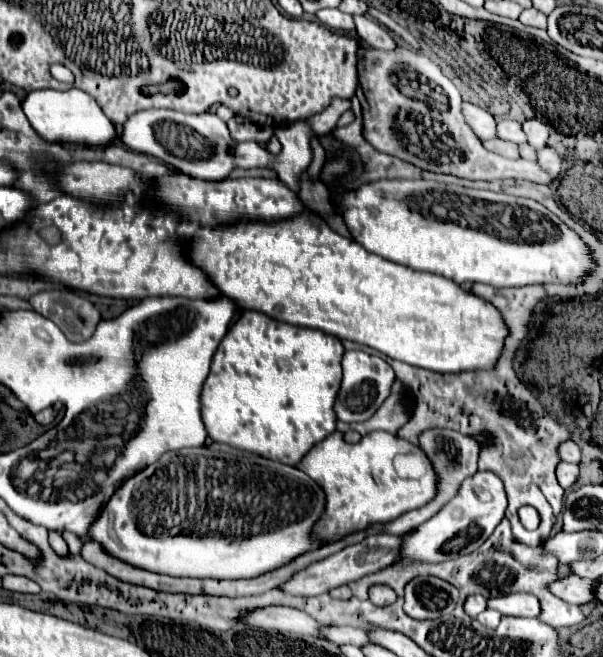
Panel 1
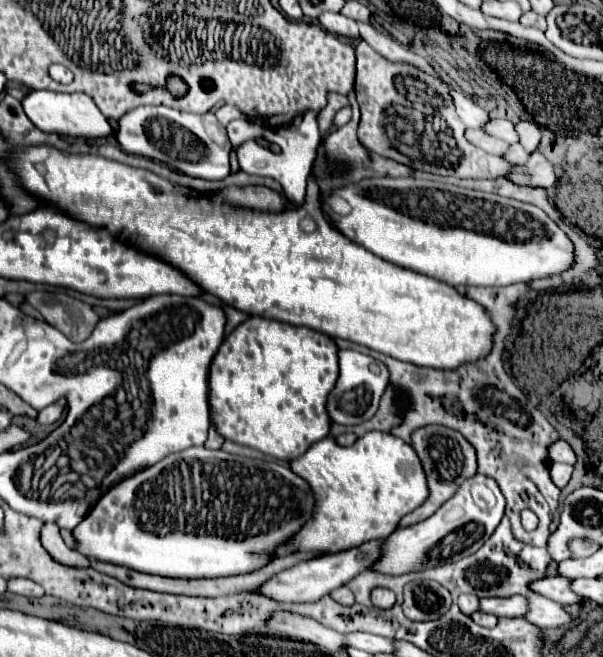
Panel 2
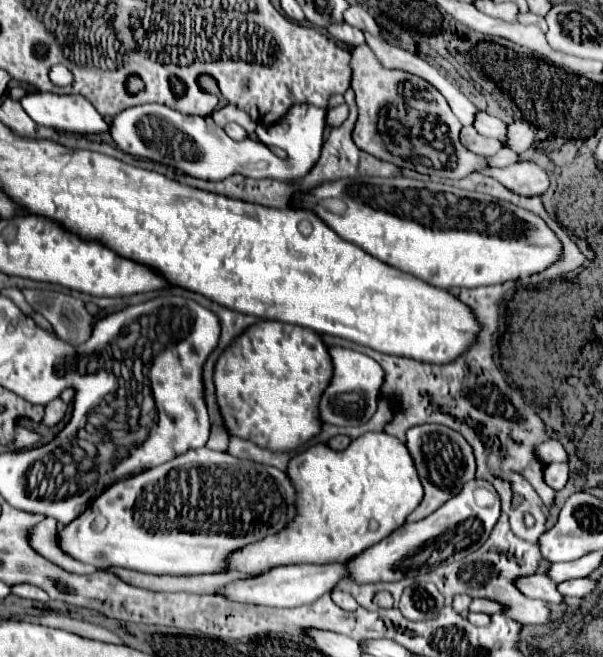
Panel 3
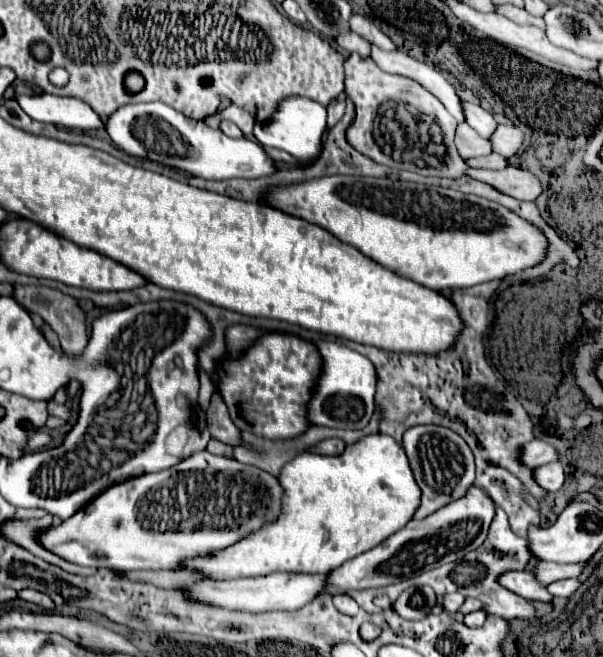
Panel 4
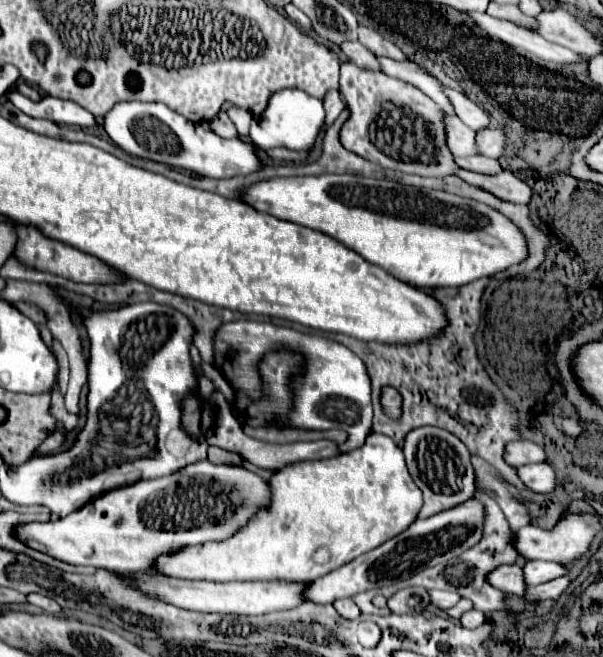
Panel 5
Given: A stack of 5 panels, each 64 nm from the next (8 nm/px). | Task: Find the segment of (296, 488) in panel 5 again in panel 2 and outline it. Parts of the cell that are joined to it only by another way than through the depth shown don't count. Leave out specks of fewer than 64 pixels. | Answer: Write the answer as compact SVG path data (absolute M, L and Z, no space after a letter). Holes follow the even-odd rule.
M368 432L352 446L340 446L334 436L328 436L290 462L290 468L310 482L316 496L316 510L292 538L288 554L342 552L362 542L390 536L400 518L424 504L430 494L424 470L416 468L412 476L402 476L398 472L400 462L416 466L416 456L410 456L408 444L386 432Z

